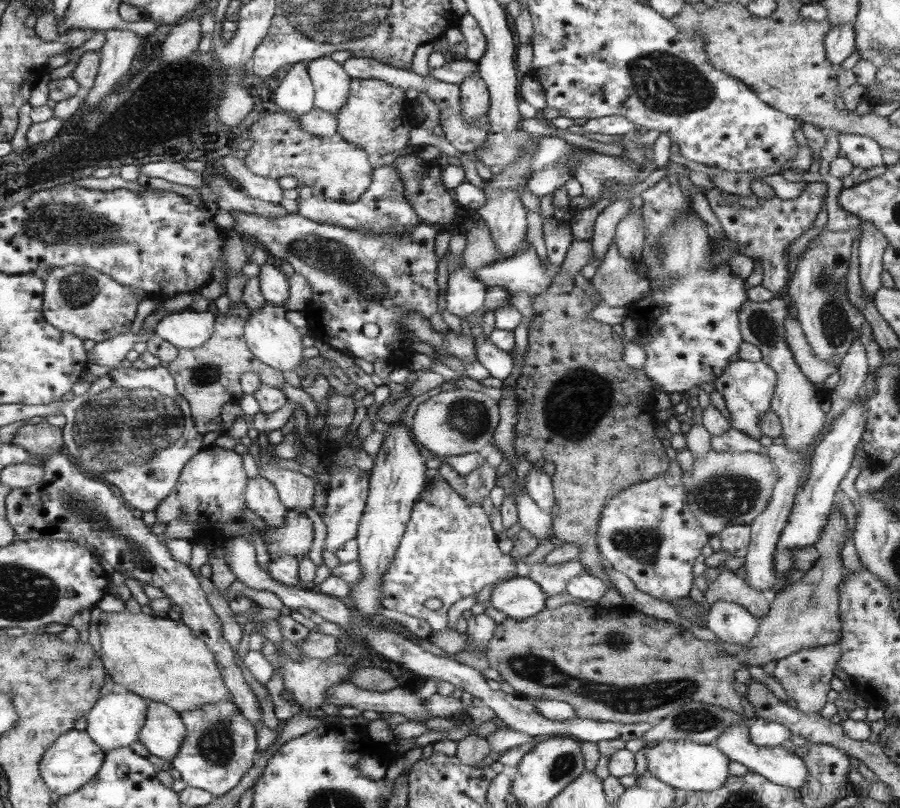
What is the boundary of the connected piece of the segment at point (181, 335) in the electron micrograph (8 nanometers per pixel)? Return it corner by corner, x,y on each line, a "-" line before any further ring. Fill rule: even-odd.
188,307
164,316
153,332
176,348
193,350
207,344
215,332
215,315
213,309
198,312

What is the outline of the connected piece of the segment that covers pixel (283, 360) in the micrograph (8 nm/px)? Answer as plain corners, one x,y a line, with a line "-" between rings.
267,302
259,311
252,311
246,324
247,345
254,352
255,358
281,373
294,370
304,360
304,346
298,327
288,322
287,309

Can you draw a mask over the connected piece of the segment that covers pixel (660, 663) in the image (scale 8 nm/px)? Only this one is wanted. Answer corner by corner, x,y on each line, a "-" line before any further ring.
836,505
833,506
833,512
829,516
829,522
825,526
824,533
821,534
820,541
817,542
816,550
818,550
818,563
812,567
812,569
804,572
804,577
794,584
788,585
784,591
780,593
772,594
770,602
770,611
766,617
760,617
758,619
758,633
753,637
748,644
732,644
730,642
722,642
721,645
717,645
713,642
704,642
694,637
692,633
688,633
686,629
668,622
663,619
656,619
650,615
646,615
636,611
634,609
608,609
602,608
600,605
595,606
583,606
582,604
564,604
558,606
558,608
547,608
535,617
520,621
517,619
507,618
496,628
492,641
487,644
486,657
490,663
490,667
495,668
502,676
502,680
507,682
512,688
516,688
516,692
519,696
530,697
534,699
546,699
552,701
561,701
570,703
575,710
575,716
578,718
587,718
590,720
597,720
602,722
619,722
620,724
634,724
636,722
649,722
650,724
658,724
660,720
674,712
677,708
682,705
688,705
688,702
702,702
708,705
716,705
725,707
728,710
733,710
741,716
758,717
759,714
756,712
755,706
748,702
742,695
736,693
733,690
733,684
735,682
734,673
739,668
747,668
747,664
752,666
762,666
773,660
780,660
790,656
790,654
802,650
802,647
819,647
826,646
827,644
838,643
841,634
841,620
839,617
839,586
841,580
846,574
846,569
842,562
842,548
844,548
844,541
848,537
848,527
844,520
844,515
840,511
836,511

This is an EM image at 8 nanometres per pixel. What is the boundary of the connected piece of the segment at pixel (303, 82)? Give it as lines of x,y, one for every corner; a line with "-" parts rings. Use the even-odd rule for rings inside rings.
297,62
296,65
287,66
284,74
286,76
274,94
274,101
283,111
299,120
300,117
309,114
315,108
315,87
308,75
307,62

